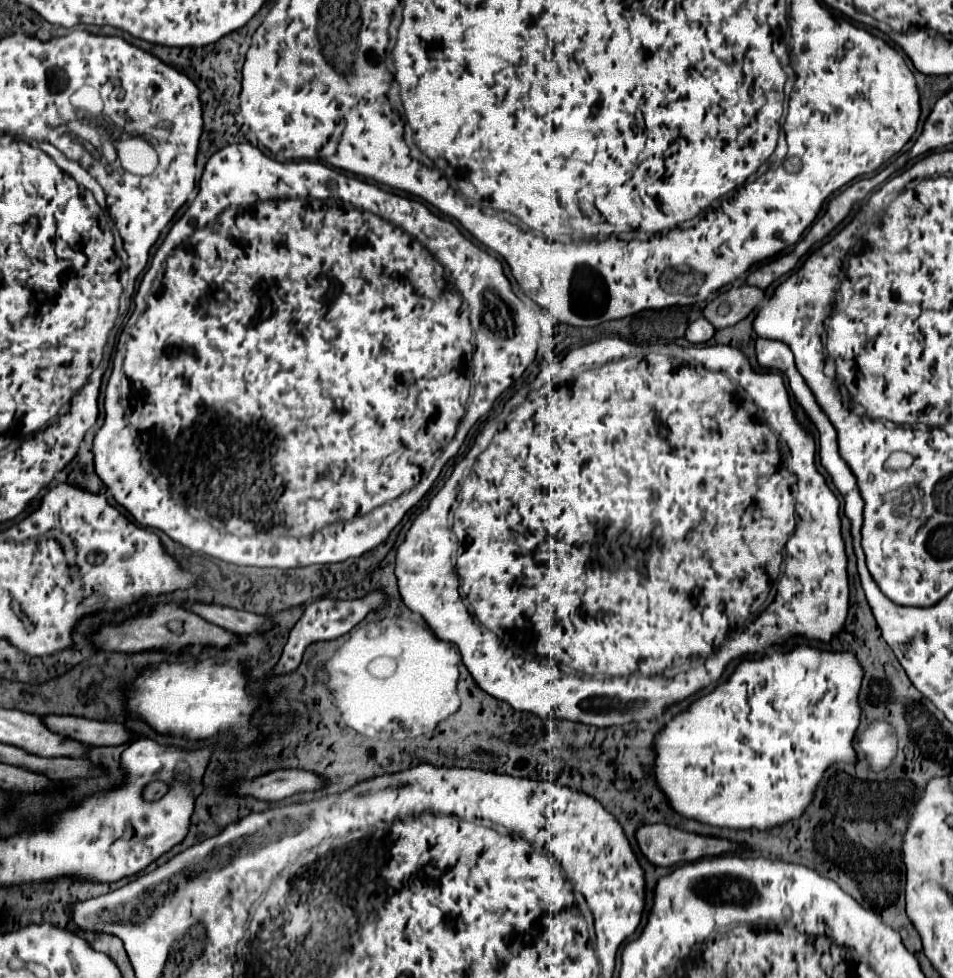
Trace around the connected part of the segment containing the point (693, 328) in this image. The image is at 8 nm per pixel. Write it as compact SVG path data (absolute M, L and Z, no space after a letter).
M700 317L698 321L694 321L694 323L688 327L686 339L688 339L690 343L706 343L706 341L710 341L710 339L714 337L714 333L716 333L714 325L712 325L708 319Z

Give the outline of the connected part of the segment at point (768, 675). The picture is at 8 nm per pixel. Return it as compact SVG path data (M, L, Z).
M798 645L790 653L772 653L762 659L752 659L752 661L742 661L732 677L718 685L710 695L702 697L698 703L694 703L686 713L676 715L662 735L656 739L656 783L664 791L664 795L670 799L670 805L676 813L696 819L700 823L708 823L714 827L730 827L730 829L770 829L774 825L782 825L790 819L798 819L806 805L812 803L816 785L822 777L822 771L826 771L832 763L844 761L844 763L854 763L856 753L852 749L852 739L856 733L856 727L860 723L860 707L858 707L858 689L862 683L862 667L856 659L856 655L850 653L824 653L818 649L810 649L806 645Z

